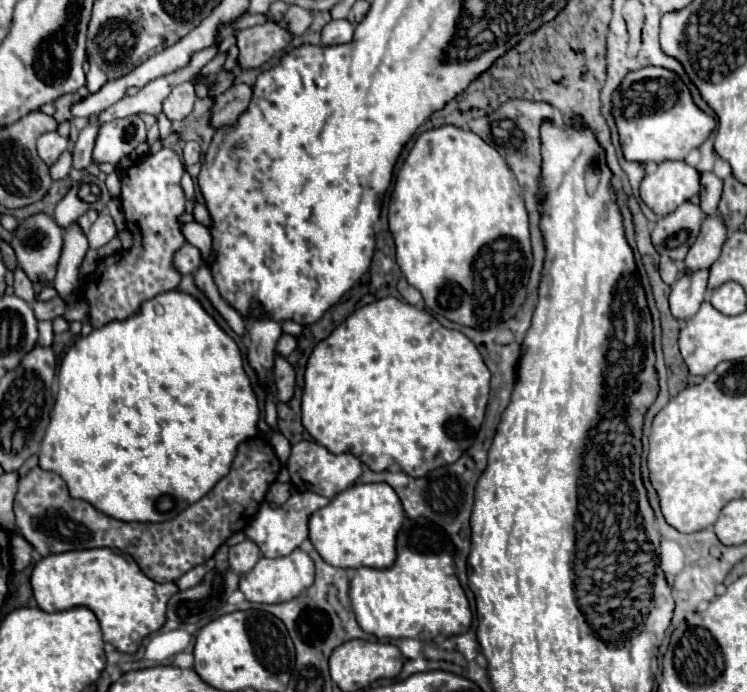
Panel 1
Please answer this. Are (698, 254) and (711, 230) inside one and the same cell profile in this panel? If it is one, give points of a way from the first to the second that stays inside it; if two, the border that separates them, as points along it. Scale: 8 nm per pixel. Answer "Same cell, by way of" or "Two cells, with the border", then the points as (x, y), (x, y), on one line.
Same cell, by way of (706, 244)

